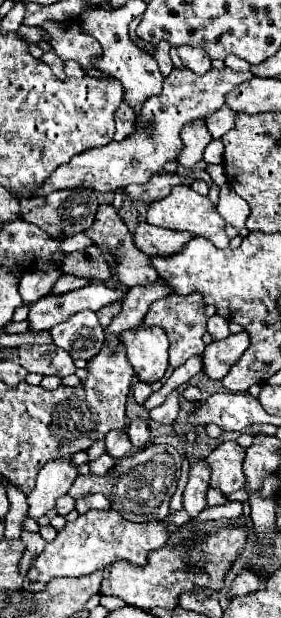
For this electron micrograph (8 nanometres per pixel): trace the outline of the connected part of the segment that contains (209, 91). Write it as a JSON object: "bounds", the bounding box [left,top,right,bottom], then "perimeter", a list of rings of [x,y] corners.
{"bounds":[38,67,252,195],"perimeter":[[[174,67],[172,73],[166,77],[164,81],[164,89],[162,89],[162,95],[154,95],[150,99],[144,101],[142,105],[142,111],[138,115],[138,121],[134,125],[134,133],[130,137],[126,137],[124,141],[110,141],[106,147],[98,147],[98,149],[88,149],[86,153],[80,153],[76,155],[72,161],[68,161],[66,165],[60,165],[50,179],[46,179],[46,185],[42,185],[42,193],[38,195],[48,195],[52,191],[58,191],[58,189],[74,189],[74,187],[88,187],[88,189],[94,189],[94,191],[118,191],[118,189],[124,189],[126,185],[144,185],[146,181],[150,181],[152,175],[156,173],[162,173],[164,171],[164,165],[168,161],[178,161],[178,155],[182,151],[182,139],[180,139],[180,131],[196,121],[196,119],[206,119],[208,115],[212,115],[214,111],[218,111],[222,105],[224,105],[224,99],[226,95],[238,87],[240,83],[244,81],[250,81],[252,79],[252,73],[246,71],[246,73],[238,73],[238,71],[232,71],[232,69],[222,69],[222,71],[208,71],[206,75],[196,75],[192,73],[188,67]]]}

